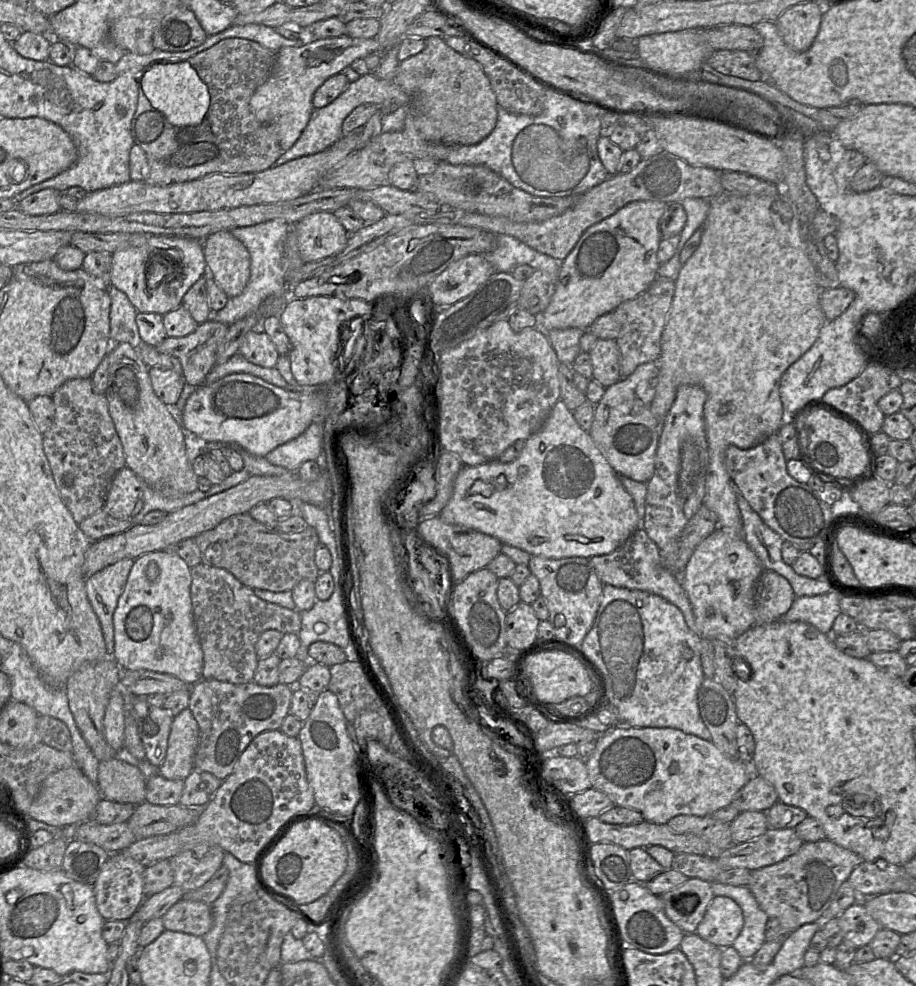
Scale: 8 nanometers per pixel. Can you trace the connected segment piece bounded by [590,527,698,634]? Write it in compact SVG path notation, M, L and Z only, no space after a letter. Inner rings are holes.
M642 527L638 528L616 550L610 554L591 557L590 562L604 585L646 591L659 595L676 605L682 612L688 627L698 634L693 609L682 587L680 577L663 566L658 546Z

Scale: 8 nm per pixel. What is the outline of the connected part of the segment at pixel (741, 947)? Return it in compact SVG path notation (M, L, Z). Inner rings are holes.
M714 881L711 883L714 896L733 899L743 913L743 928L732 946L743 960L751 960L766 942L765 929L769 916L760 908L747 886L733 886Z

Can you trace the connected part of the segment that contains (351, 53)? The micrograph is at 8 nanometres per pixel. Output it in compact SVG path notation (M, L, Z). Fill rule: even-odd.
M347 35L314 39L300 47L283 47L277 51L269 78L250 99L252 112L260 122L277 127L280 147L287 151L298 140L311 118L316 90L328 78L343 72L353 61L376 52L380 52L376 38L352 38Z

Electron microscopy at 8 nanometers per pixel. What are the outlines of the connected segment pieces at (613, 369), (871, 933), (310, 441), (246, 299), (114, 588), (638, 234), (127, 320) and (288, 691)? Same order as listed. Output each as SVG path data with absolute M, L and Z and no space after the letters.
M598 338L588 352L592 364L592 379L605 389L620 378L620 350L616 340Z
M857 901L838 916L843 941L851 942L857 948L869 945L876 933L881 929L879 923L868 913L862 901Z
M313 422L298 437L270 451L266 460L289 471L297 472L307 460L317 460L323 447L323 422Z
M274 219L253 226L236 227L231 230L233 236L241 241L249 251L251 257L250 278L242 293L238 296L230 297L224 308L213 312L212 319L231 325L250 314L259 312L260 305L268 297L282 297L285 301L289 299L289 289L292 287L289 287L284 277L284 244L292 225L295 224L289 224L283 219Z
M122 559L86 578L87 598L99 619L107 653L114 653L113 614L134 559Z
M634 201L628 203L623 208L619 209L616 213L610 217L592 225L589 227L580 237L575 247L567 255L567 257L562 260L563 264L561 266L558 279L555 284L555 291L551 298L551 301L545 311L539 315L539 327L544 331L548 332L553 329L566 329L566 328L580 328L588 330L590 325L601 315L608 312L614 311L621 303L631 300L644 293L651 284L658 277L658 268L660 263L657 259L657 252L659 244L661 241L659 221L665 211L667 204L661 201Z
M114 286L107 288L111 299L110 306L110 339L113 344L128 343L137 349L142 340L136 323L137 310L127 295Z
M201 679L192 685L188 708L199 726L199 745L193 770L209 772L225 780L258 734L280 729L290 711L293 687L282 683L265 687L253 681L232 684L215 679Z

